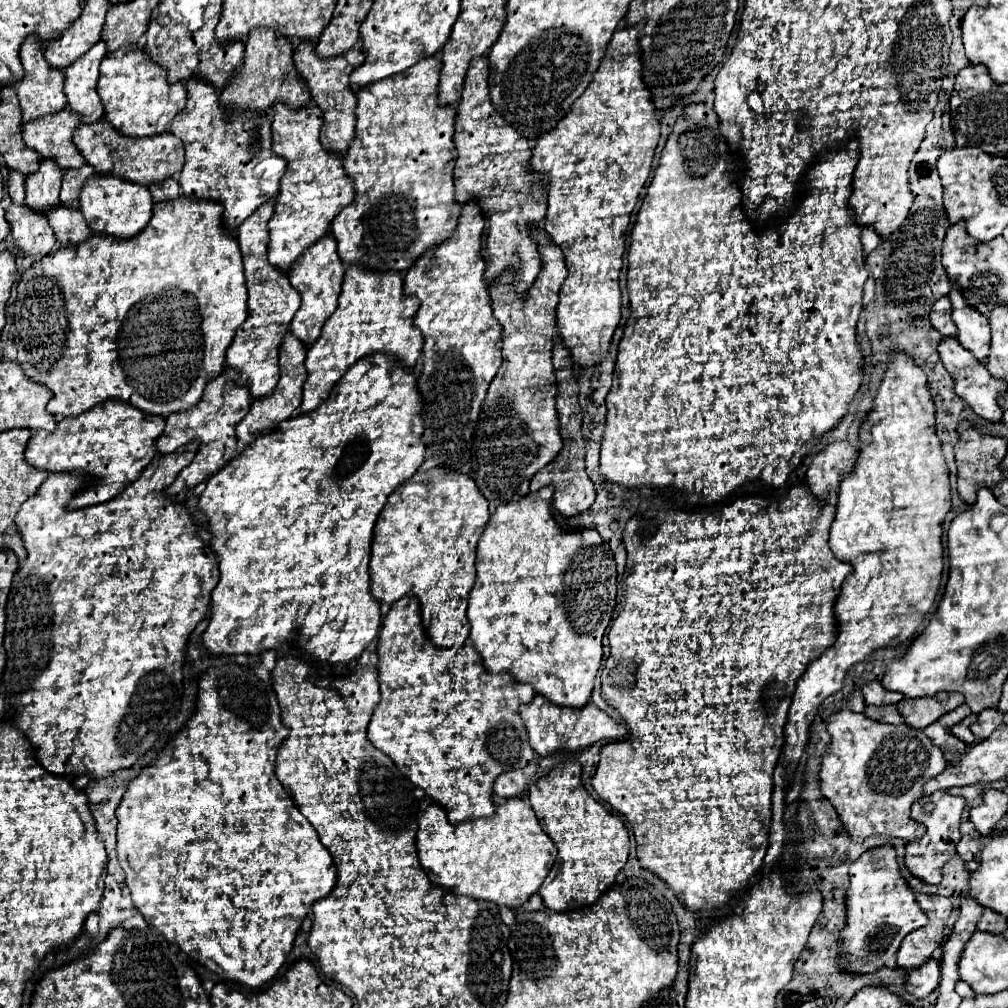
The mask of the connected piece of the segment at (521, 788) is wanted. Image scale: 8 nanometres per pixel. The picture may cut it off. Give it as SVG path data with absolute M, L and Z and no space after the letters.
M514 770L514 772L504 772L496 778L494 782L494 794L502 796L502 798L510 798L510 796L522 796L528 788L528 778L524 776L522 770Z

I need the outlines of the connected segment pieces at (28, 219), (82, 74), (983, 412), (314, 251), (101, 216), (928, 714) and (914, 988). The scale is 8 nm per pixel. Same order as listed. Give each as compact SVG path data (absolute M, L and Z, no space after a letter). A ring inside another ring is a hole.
M10 204L6 210L6 220L10 222L14 242L24 256L38 260L56 248L54 230L44 212L30 206Z
M100 40L94 44L84 56L64 68L66 84L64 92L68 96L68 108L82 116L82 122L94 122L104 114L104 106L96 92L98 76L100 76L100 62L108 54L106 42Z
M946 338L940 342L940 360L944 362L944 368L950 372L950 376L954 378L954 388L956 388L956 394L960 398L964 398L968 402L968 406L984 420L990 420L990 422L1000 422L1002 420L1002 408L998 404L998 398L1006 394L1006 382L1002 380L996 380L992 378L992 374L986 370L984 364L980 364L972 352L964 350L960 346L960 342L956 338Z
M326 234L316 244L312 244L308 250L304 250L304 254L300 254L298 260L292 264L292 268L288 270L288 276L290 276L290 284L302 296L302 306L296 312L296 316L290 324L290 330L298 340L302 340L306 346L310 346L320 336L320 330L322 330L322 324L326 322L326 318L330 318L338 306L344 268L338 258L336 238L332 234Z
M108 174L90 176L84 182L78 200L80 200L80 210L88 220L92 234L106 234L106 236L118 236L118 238L136 236L150 222L152 206L154 206L148 188L140 184L132 184L128 180L120 180L116 176L108 176Z
M942 692L942 694L930 696L930 698L902 700L902 702L898 702L896 708L908 726L922 730L922 728L930 726L932 722L936 722L942 714L958 708L960 704L964 704L964 696L960 696L958 692L950 692L950 694Z
M930 958L920 968L906 974L906 992L916 998L926 998L940 982L940 962Z

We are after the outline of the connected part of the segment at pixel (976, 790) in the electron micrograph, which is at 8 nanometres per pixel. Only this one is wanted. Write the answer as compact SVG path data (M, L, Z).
M974 784L974 786L964 786L960 796L966 800L966 810L964 810L964 816L962 820L968 820L968 810L974 808L976 804L980 804L980 792L982 792L982 786L980 784Z

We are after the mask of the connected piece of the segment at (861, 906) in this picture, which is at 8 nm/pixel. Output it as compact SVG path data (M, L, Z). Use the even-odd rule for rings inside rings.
M892 846L864 852L850 866L850 886L846 900L846 928L840 932L838 968L850 974L872 974L884 966L896 966L896 952L906 934L928 924L914 892L902 878Z

